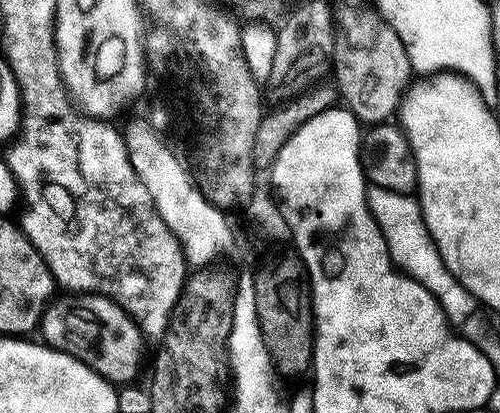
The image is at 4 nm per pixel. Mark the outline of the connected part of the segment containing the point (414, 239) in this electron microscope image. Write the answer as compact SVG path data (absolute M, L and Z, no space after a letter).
M371 186L367 191L367 204L374 219L377 220L382 234L386 238L391 261L396 267L422 284L427 291L441 304L447 319L452 325L458 326L476 309L476 299L472 298L467 289L460 284L441 260L437 252L436 242L432 240L424 224L423 212L418 201L408 194L396 190L383 189L381 186Z

